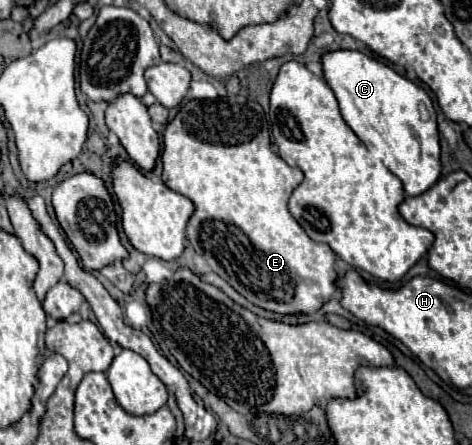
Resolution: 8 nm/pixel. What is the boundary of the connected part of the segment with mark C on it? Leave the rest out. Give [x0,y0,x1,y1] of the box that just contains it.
[321,50,441,196]

